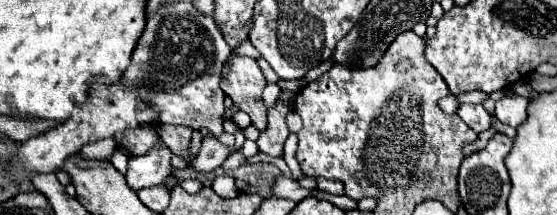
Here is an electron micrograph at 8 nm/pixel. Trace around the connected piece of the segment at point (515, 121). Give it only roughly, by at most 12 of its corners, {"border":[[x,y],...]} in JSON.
{"border":[[526,97],[496,101],[496,119],[510,127],[526,121]]}

